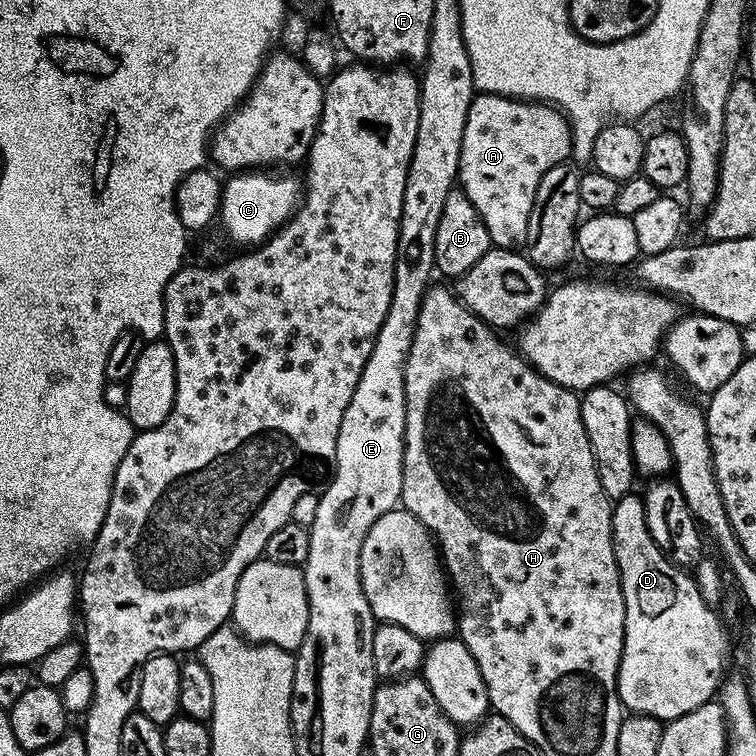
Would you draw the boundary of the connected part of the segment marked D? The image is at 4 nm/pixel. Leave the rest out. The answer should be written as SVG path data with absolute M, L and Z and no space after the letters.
M629 494L615 501L612 541L626 602L624 649L616 679L620 703L629 713L653 716L661 722L682 718L682 714L709 703L725 679L725 621L715 607L706 604L699 593L699 583L658 550L650 530L646 530L644 502L639 495Z

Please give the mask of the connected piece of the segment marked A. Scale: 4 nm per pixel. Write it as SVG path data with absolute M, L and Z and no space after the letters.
M489 92L473 95L470 110L466 114L466 130L462 134L458 184L466 198L470 198L474 204L474 210L478 210L495 247L516 250L524 245L534 194L538 190L538 182L542 182L542 174L546 174L550 166L565 163L571 154L572 131L568 120L552 105L534 100L516 100L513 96Z

